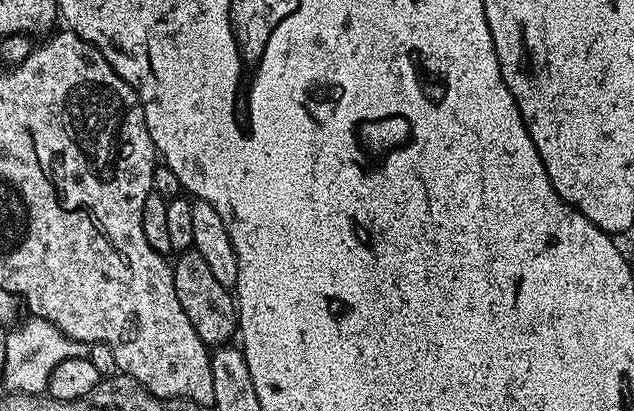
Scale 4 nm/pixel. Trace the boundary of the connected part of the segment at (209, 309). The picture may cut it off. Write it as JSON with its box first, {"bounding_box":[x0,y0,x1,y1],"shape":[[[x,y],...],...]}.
{"bounding_box":[172,250,238,346],"shape":[[[194,250],[181,252],[172,264],[174,290],[178,294],[178,302],[182,302],[182,310],[186,310],[186,318],[190,318],[190,326],[202,338],[202,342],[209,346],[224,346],[228,340],[238,332],[238,309],[233,293],[218,278],[214,278],[210,266]]]}

